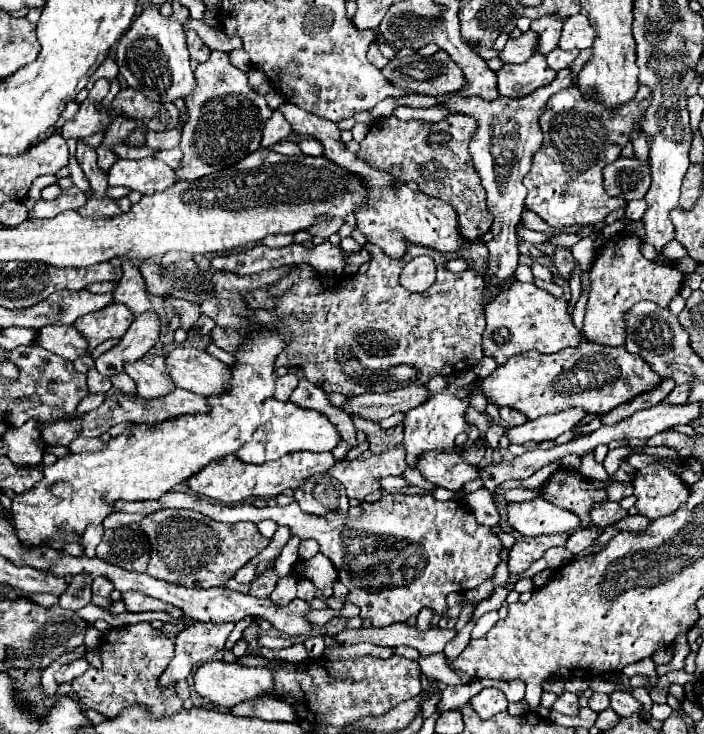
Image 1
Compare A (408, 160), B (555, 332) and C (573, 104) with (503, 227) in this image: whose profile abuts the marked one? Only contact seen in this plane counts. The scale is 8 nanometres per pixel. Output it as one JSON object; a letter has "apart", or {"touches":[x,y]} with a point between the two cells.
{"A":{"touches":[473,164]},"B":{"touches":[494,297]},"C":{"touches":[541,142]}}

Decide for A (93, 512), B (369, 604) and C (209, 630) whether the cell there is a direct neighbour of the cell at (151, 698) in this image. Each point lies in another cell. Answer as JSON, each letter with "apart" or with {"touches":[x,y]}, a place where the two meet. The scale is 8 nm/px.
{"A":"apart","B":"apart","C":{"touches":[166,667]}}

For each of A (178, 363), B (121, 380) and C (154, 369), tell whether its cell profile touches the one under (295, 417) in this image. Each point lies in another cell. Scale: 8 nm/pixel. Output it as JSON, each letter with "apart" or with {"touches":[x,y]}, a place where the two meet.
{"A":"apart","B":"apart","C":"apart"}

